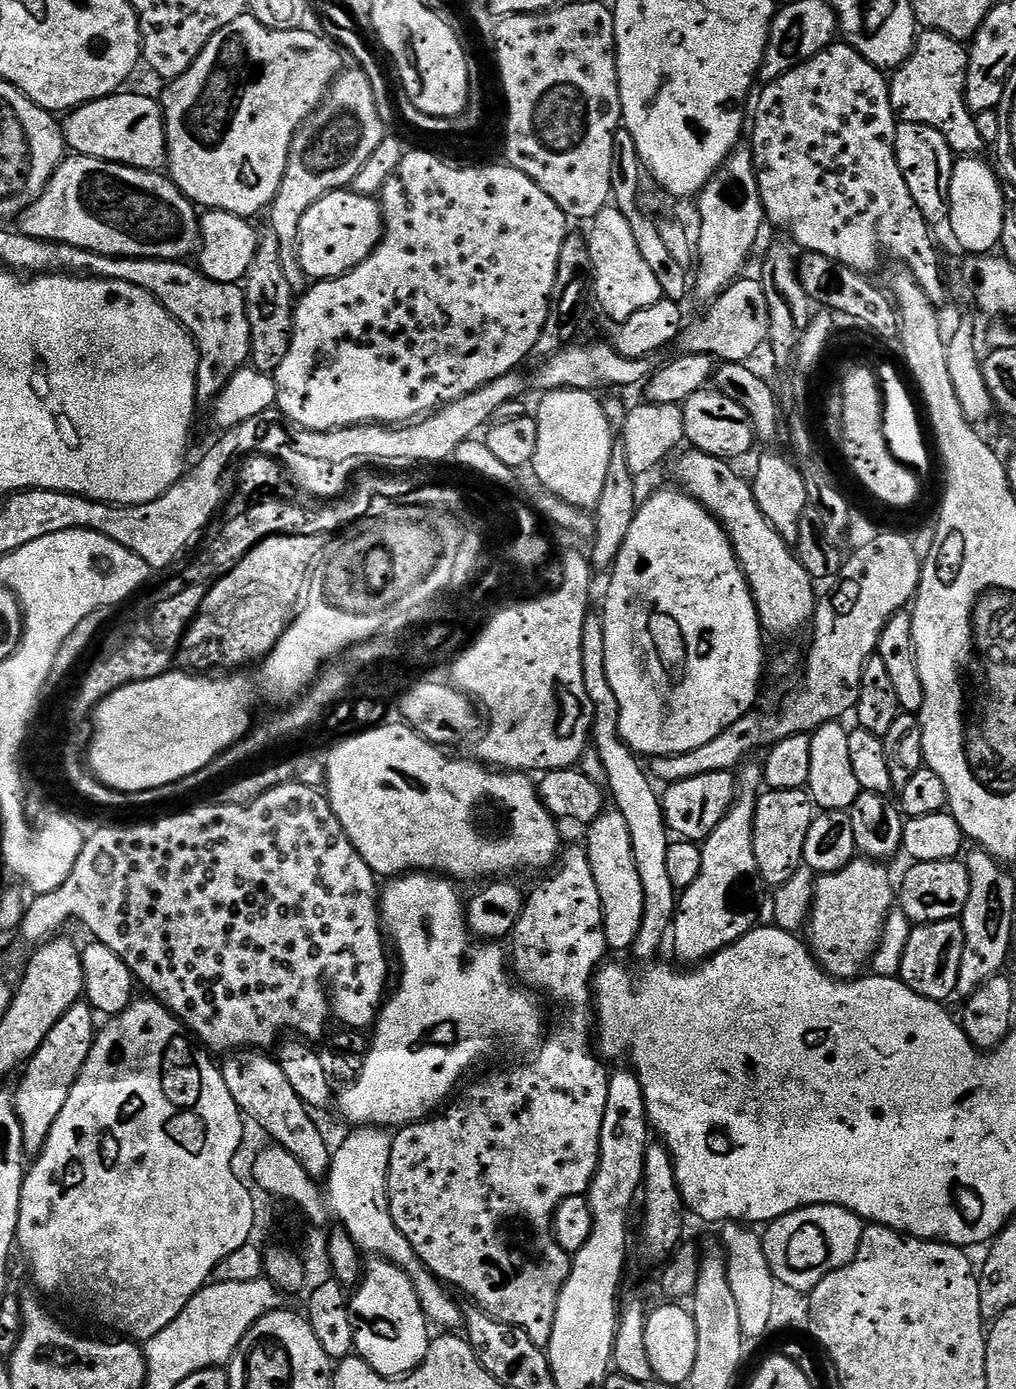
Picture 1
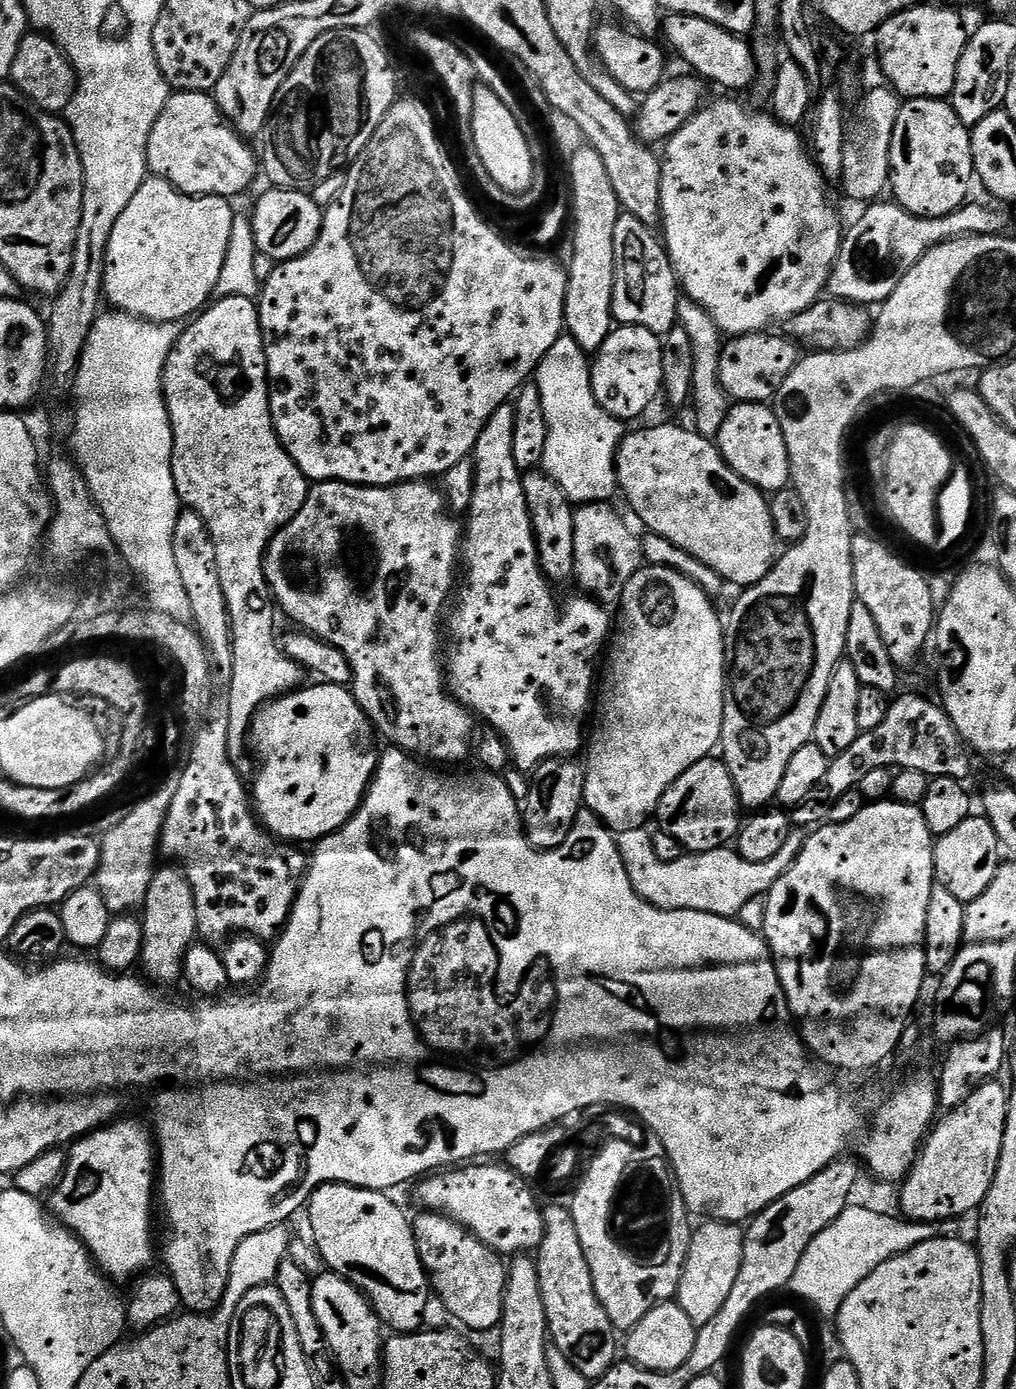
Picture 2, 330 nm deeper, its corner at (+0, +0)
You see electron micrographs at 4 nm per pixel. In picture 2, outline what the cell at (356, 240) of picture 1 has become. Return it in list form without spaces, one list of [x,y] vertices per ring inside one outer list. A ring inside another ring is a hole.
[[[291,188],[267,189],[256,200],[256,209],[250,215],[256,250],[261,257],[269,256],[272,262],[293,260],[306,254],[314,246],[324,225],[324,212],[304,190]]]

